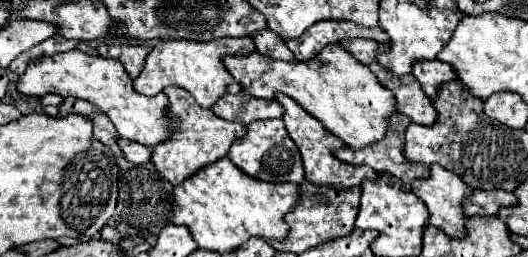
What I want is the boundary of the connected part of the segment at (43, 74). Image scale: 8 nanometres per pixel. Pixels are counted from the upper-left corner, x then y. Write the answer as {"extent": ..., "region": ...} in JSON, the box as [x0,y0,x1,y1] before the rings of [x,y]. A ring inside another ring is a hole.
{"extent":[17,50,173,148],"region":[[[69,50],[55,56],[45,56],[25,70],[17,84],[19,92],[27,96],[45,96],[45,94],[59,94],[63,98],[81,98],[95,106],[99,106],[115,124],[121,138],[129,138],[139,142],[147,148],[155,148],[157,144],[169,140],[173,136],[171,128],[171,112],[169,112],[169,98],[165,94],[157,94],[153,98],[141,96],[133,90],[133,80],[129,78],[127,70],[121,62],[103,56],[89,56],[81,50]]]}

